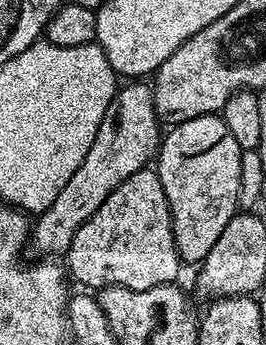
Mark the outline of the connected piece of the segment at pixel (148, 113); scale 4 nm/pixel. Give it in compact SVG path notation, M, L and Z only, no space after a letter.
M130 80L117 91L112 104L108 104L108 112L104 112L104 120L100 120L100 128L96 132L96 140L92 140L92 148L88 148L88 156L72 172L72 180L64 184L60 196L48 204L48 208L37 215L33 223L29 241L39 250L42 256L64 256L72 244L72 236L80 232L80 228L112 196L112 192L132 172L140 172L151 165L158 153L160 145L160 123L154 107L154 88L146 80Z

